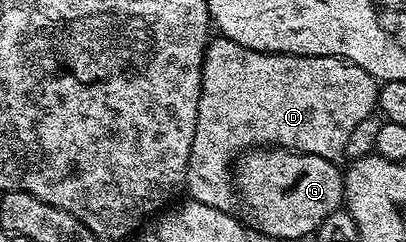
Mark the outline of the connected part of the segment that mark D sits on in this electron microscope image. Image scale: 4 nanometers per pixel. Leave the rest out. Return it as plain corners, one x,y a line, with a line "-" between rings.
222,35
208,40
203,55
203,82
199,92
199,114
193,135
193,147
189,151
187,164
187,184
185,193
188,198
197,203
205,203
209,207
217,207
221,211
231,213
237,205
237,194
233,188
233,166
241,153
256,147
278,147
280,149
294,149
296,153
312,153
322,157
338,158
343,153
345,143
361,120
376,112
379,103
380,86
374,77
369,76
361,67
342,57
298,57
292,53
262,53
253,51
249,47
241,47
241,43
233,43
228,37

